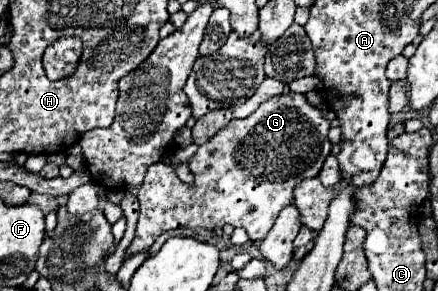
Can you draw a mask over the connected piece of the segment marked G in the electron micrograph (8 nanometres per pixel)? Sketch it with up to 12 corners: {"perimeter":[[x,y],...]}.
{"perimeter":[[299,93],[233,119],[139,189],[127,255],[177,227],[261,241],[331,153]]}

